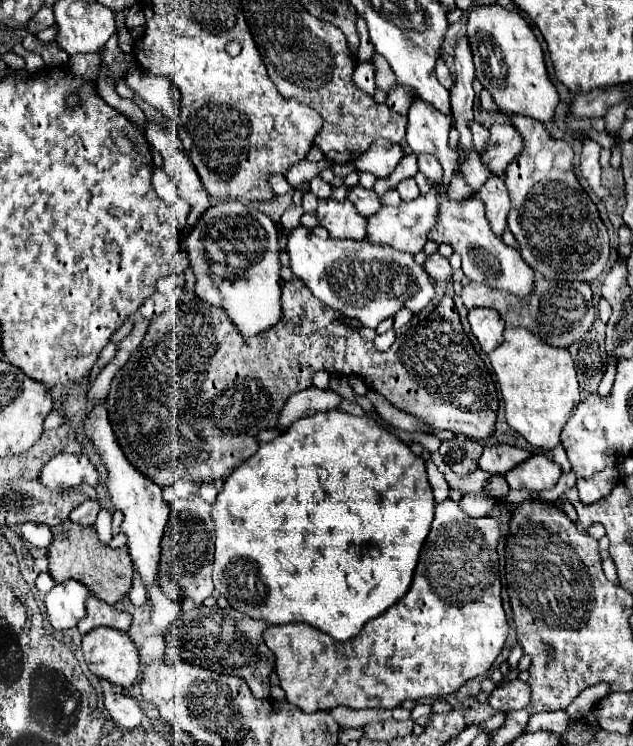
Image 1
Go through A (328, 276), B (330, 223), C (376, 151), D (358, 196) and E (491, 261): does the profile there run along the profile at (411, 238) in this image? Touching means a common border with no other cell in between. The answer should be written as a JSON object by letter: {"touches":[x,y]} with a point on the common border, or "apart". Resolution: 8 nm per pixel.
{"A":{"touches":[389,246]},"B":{"touches":[366,227]},"C":"apart","D":{"touches":[374,212]},"E":{"touches":[437,217]}}

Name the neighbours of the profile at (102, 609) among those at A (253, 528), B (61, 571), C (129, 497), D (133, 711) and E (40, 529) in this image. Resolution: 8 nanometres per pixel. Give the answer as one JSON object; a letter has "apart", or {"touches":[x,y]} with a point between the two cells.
{"A":"apart","B":{"touches":[102,600]},"C":"apart","D":"apart","E":"apart"}

